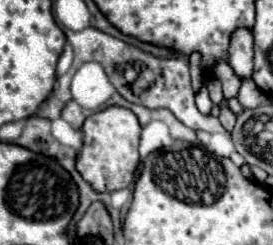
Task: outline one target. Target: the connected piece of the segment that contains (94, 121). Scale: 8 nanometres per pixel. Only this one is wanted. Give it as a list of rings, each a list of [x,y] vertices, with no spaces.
[[[111,106],[91,114],[83,124],[83,148],[77,160],[81,176],[99,192],[115,192],[127,188],[139,166],[139,138],[141,124],[131,110]]]

